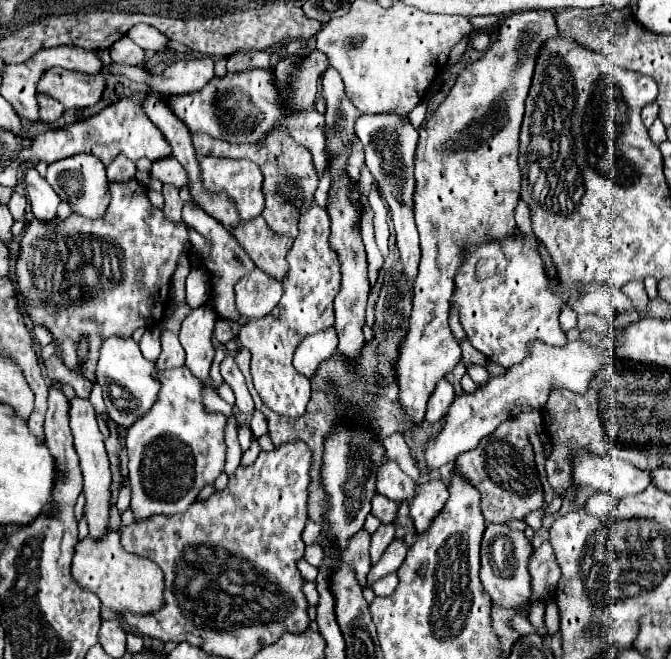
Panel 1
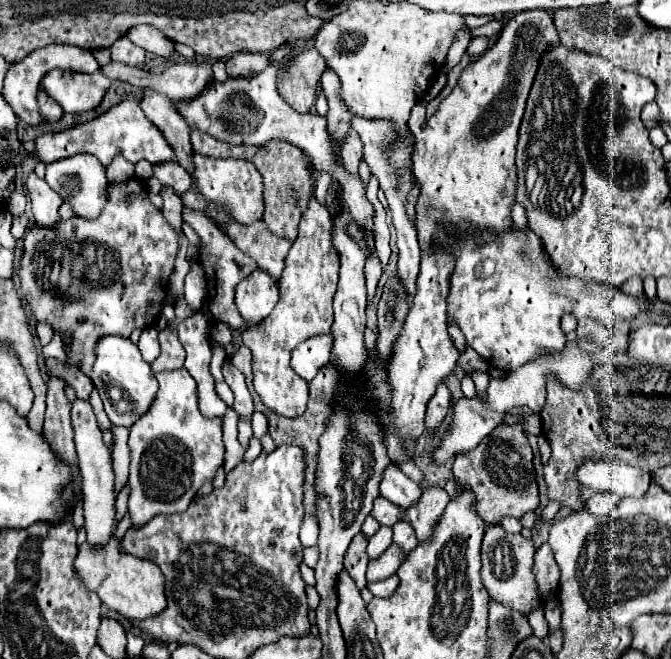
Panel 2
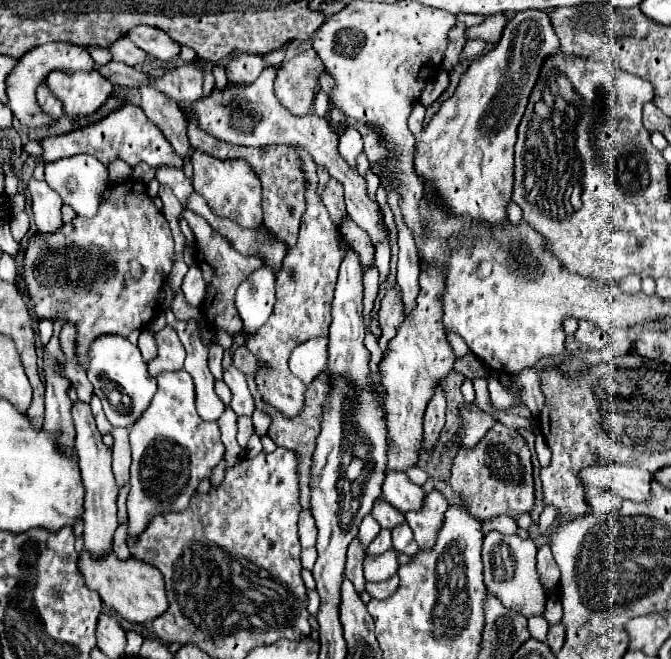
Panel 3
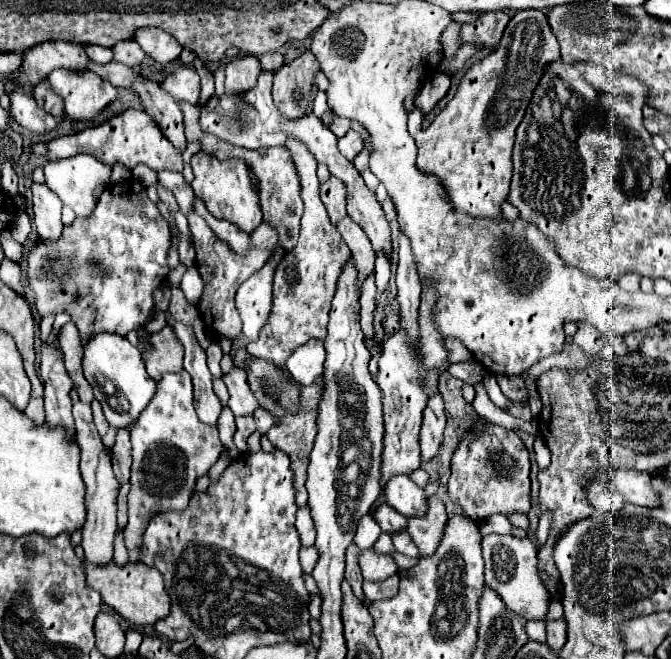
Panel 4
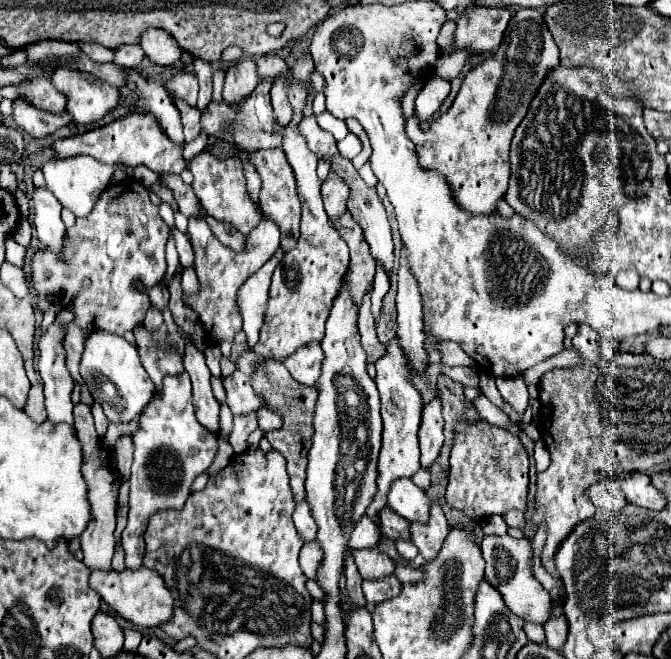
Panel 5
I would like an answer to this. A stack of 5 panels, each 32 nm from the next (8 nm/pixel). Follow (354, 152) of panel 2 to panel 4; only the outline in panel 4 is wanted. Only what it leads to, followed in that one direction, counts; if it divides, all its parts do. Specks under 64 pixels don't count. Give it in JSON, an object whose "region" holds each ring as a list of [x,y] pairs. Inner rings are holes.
{"region":[[[348,130],[348,134],[344,136],[344,140],[338,140],[338,150],[344,158],[348,158],[350,162],[356,158],[356,154],[362,150],[362,138],[360,134],[356,134],[354,130]]]}

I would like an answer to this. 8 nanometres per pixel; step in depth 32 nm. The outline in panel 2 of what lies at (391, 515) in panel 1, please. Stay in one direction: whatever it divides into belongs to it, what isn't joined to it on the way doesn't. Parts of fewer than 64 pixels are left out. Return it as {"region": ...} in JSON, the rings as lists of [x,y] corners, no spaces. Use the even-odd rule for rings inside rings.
{"region":[[[376,498],[376,500],[374,500],[372,516],[374,516],[382,526],[390,526],[390,528],[404,518],[404,516],[402,516],[402,510],[396,508],[392,502],[388,502],[388,500],[384,500],[384,498]]]}

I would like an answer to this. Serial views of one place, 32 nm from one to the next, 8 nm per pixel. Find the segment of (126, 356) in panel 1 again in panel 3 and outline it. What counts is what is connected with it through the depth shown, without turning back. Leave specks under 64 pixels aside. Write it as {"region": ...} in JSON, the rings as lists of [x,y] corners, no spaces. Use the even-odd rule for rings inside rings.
{"region":[[[102,334],[98,336],[88,350],[88,370],[86,376],[94,386],[94,394],[102,400],[104,414],[112,426],[130,428],[140,414],[148,408],[152,396],[156,394],[156,378],[148,374],[146,362],[128,338],[116,334]]]}

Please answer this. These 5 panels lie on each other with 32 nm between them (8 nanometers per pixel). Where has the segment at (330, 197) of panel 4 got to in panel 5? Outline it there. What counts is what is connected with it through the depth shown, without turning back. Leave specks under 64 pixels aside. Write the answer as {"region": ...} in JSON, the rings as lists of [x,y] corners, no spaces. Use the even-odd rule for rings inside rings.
{"region":[[[334,172],[328,174],[328,178],[322,182],[322,198],[324,208],[328,217],[334,223],[346,211],[346,200],[348,200],[350,188],[348,184]]]}

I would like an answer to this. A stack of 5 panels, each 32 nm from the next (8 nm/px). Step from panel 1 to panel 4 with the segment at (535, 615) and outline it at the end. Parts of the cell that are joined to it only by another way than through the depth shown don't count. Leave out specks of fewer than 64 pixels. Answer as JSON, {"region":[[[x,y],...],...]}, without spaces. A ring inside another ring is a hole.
{"region":[[[528,622],[526,624],[526,634],[530,636],[530,640],[546,642],[546,624],[544,622]]]}

